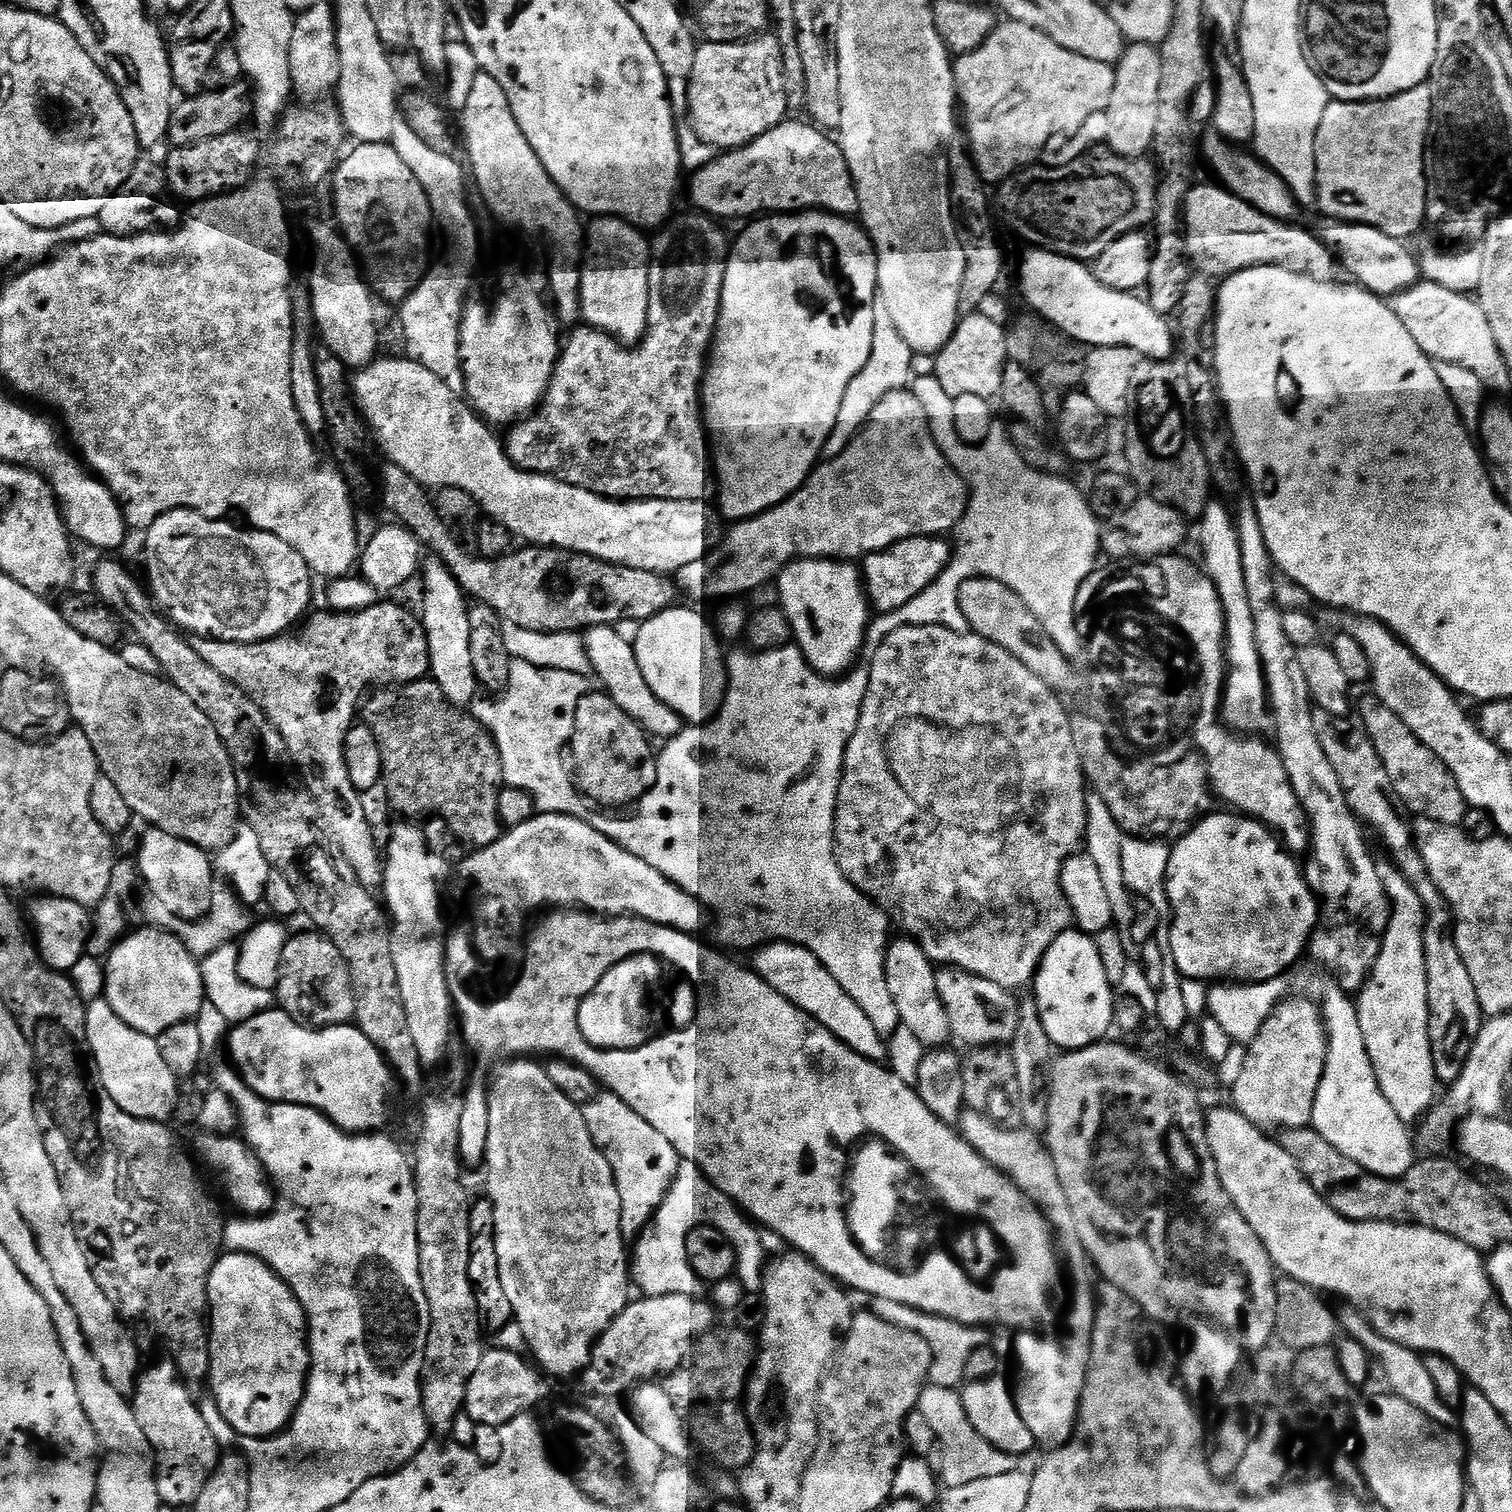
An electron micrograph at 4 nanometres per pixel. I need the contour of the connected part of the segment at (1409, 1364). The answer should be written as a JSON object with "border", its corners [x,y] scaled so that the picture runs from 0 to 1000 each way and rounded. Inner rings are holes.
{"border":[[[889,864],[887,866],[884,868],[884,875],[887,880],[891,884],[899,888],[906,897],[914,901],[915,906],[917,906],[919,920],[921,923],[927,925],[928,927],[932,927],[934,930],[937,930],[938,933],[943,935],[944,938],[948,941],[952,943],[954,943],[954,942],[962,942],[964,939],[964,935],[961,932],[958,931],[951,925],[951,919],[948,917],[948,914],[946,913],[946,909],[944,908],[941,897],[931,891],[925,890],[925,888],[915,885],[896,865]]]}

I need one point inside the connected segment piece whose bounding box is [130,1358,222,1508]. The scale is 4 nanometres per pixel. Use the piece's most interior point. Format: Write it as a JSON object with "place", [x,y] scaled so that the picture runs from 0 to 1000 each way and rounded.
{"place":[122,958]}

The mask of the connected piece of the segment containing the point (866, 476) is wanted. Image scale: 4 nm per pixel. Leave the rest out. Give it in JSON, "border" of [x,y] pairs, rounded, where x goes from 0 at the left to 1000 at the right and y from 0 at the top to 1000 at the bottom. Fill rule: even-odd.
{"border":[[[602,258],[589,259],[578,269],[573,280],[557,300],[546,304],[538,310],[532,321],[517,333],[495,344],[486,345],[479,358],[477,356],[466,368],[462,369],[462,372],[456,372],[446,378],[447,388],[450,395],[456,394],[458,397],[479,398],[482,396],[489,396],[491,392],[497,392],[505,386],[510,387],[518,376],[526,370],[566,372],[577,365],[591,362],[595,357],[605,354],[624,355],[632,350],[639,337],[640,321],[638,315],[625,303],[624,298],[616,289],[610,266]]]}

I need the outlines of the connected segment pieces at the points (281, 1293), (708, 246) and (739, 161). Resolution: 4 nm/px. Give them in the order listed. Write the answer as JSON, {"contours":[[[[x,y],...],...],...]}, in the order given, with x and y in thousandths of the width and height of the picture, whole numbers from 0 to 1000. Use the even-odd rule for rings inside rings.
{"contours":[[[[149,827],[143,834],[143,837],[138,841],[138,866],[139,875],[138,877],[138,892],[139,893],[139,903],[136,911],[137,915],[140,915],[140,923],[143,925],[143,931],[146,937],[159,949],[159,951],[177,951],[187,947],[193,939],[193,936],[201,924],[201,916],[204,915],[204,885],[202,883],[202,871],[201,864],[193,854],[193,851],[182,841],[178,836],[175,836],[170,831],[162,828]]],[[[460,142],[452,148],[452,151],[445,157],[442,161],[442,165],[439,167],[435,169],[433,171],[431,173],[430,175],[430,197],[429,198],[429,221],[423,226],[423,228],[417,230],[410,227],[410,226],[405,224],[405,222],[402,222],[400,220],[397,220],[395,217],[391,217],[390,215],[384,214],[383,216],[379,216],[378,218],[378,221],[375,222],[372,228],[372,235],[370,239],[368,241],[368,244],[365,248],[365,252],[364,255],[361,258],[360,264],[358,265],[356,270],[354,271],[354,273],[339,281],[338,281],[337,285],[339,286],[335,288],[335,296],[336,298],[336,302],[339,304],[340,307],[342,307],[345,311],[349,312],[358,312],[360,313],[372,313],[372,317],[375,317],[376,320],[382,321],[383,323],[387,323],[390,324],[393,327],[396,328],[400,328],[402,331],[465,331],[468,331],[468,325],[472,325],[472,323],[472,304],[470,301],[470,289],[466,282],[466,276],[464,274],[464,252],[466,250],[466,247],[467,245],[467,239],[470,235],[470,231],[471,229],[471,226],[474,222],[474,214],[476,210],[476,200],[478,200],[478,188],[480,184],[480,176],[481,175],[481,170],[483,169],[483,159],[481,161],[481,156],[476,151],[477,149],[474,147],[473,145],[469,144],[466,142]]],[[[522,79],[498,95],[479,100],[468,110],[460,112],[458,132],[463,137],[461,138],[477,146],[494,146],[506,142],[526,142],[535,139],[565,144],[569,140],[569,131],[558,97],[554,93],[552,95],[548,91],[550,89],[539,81],[528,82],[526,79],[528,79]]]]}

